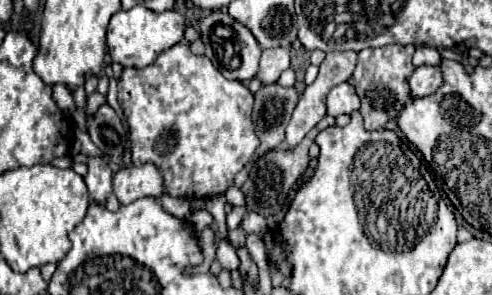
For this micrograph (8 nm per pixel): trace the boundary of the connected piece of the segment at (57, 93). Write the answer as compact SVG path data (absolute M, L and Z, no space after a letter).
M55 84L53 86L53 100L61 110L73 110L75 102L73 102L73 94L63 86L63 84Z

